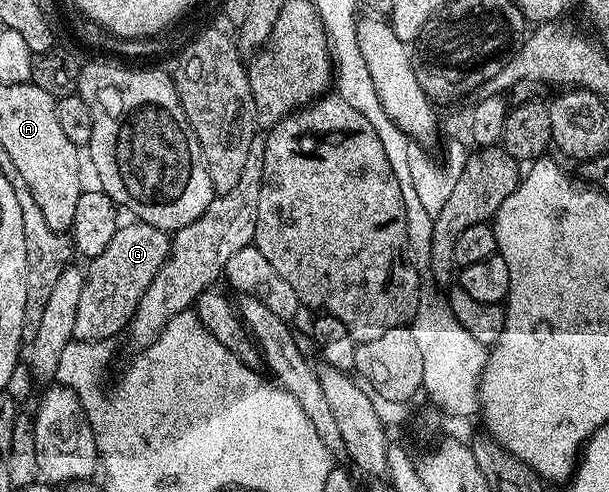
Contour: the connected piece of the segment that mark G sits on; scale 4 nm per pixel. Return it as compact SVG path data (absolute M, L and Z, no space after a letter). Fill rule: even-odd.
M128 221L125 225L117 226L114 237L110 237L110 245L94 257L84 271L84 284L82 285L82 297L78 297L78 317L74 321L73 340L82 343L103 343L112 341L116 334L123 332L132 322L136 314L136 307L142 301L142 293L146 293L146 285L154 281L154 273L162 269L162 265L168 259L170 250L169 232L160 231L154 225L139 221Z

